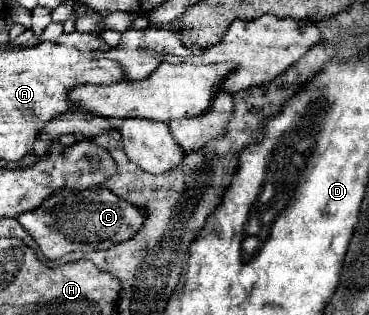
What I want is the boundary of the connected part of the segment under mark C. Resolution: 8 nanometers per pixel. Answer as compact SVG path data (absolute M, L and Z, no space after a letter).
M107 188L95 190L57 190L49 196L41 208L21 214L19 224L35 238L41 252L49 260L59 260L61 256L83 250L107 250L115 244L121 244L133 238L145 222L145 210L129 204L127 200L119 198L117 194L109 192Z

